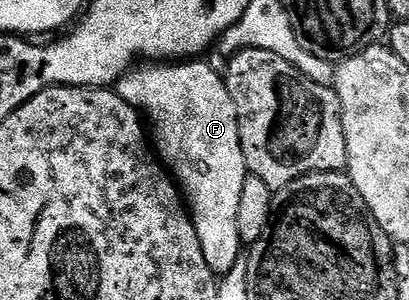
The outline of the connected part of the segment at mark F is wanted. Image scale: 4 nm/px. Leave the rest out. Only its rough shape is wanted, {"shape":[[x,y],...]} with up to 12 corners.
{"shape":[[200,58],[114,91],[146,121],[206,266],[242,259],[250,173],[234,98]]}

